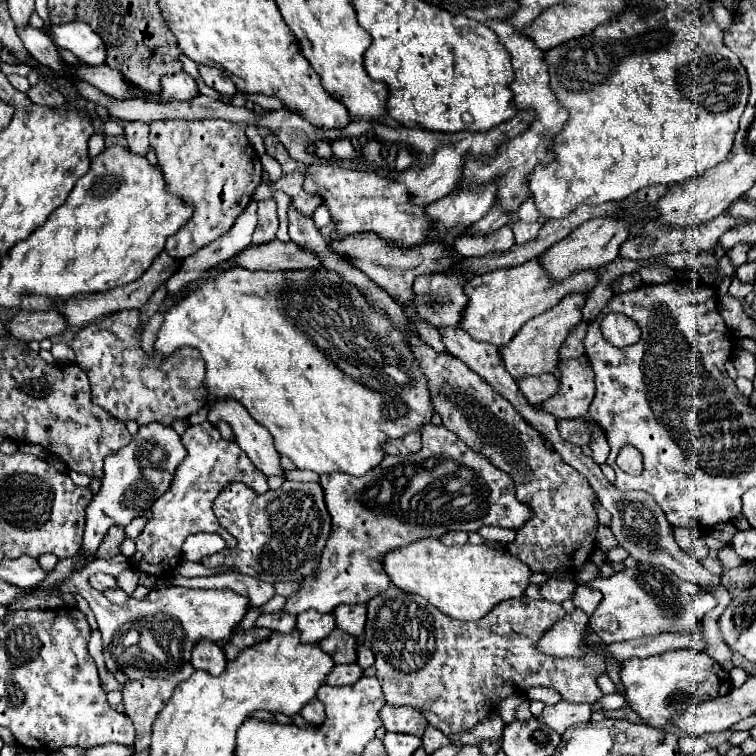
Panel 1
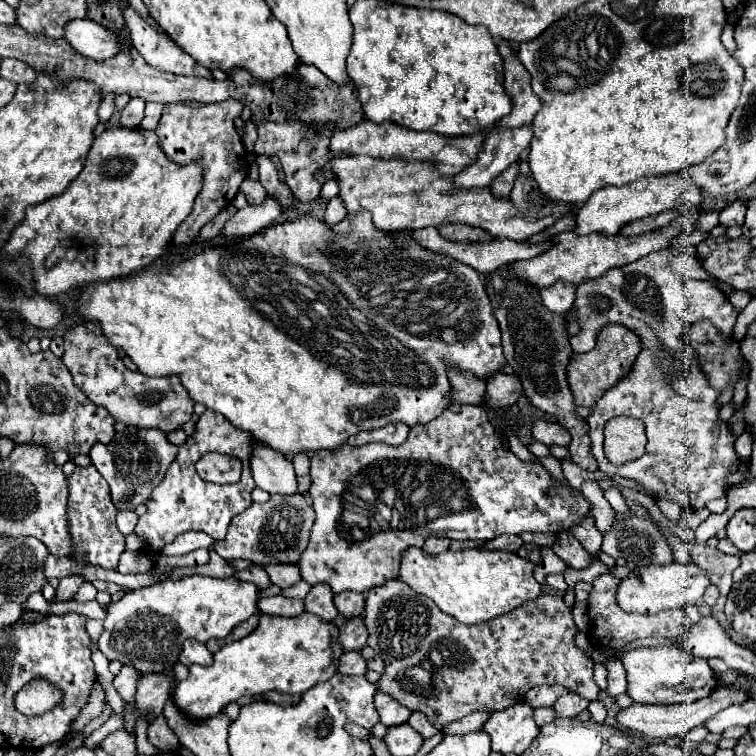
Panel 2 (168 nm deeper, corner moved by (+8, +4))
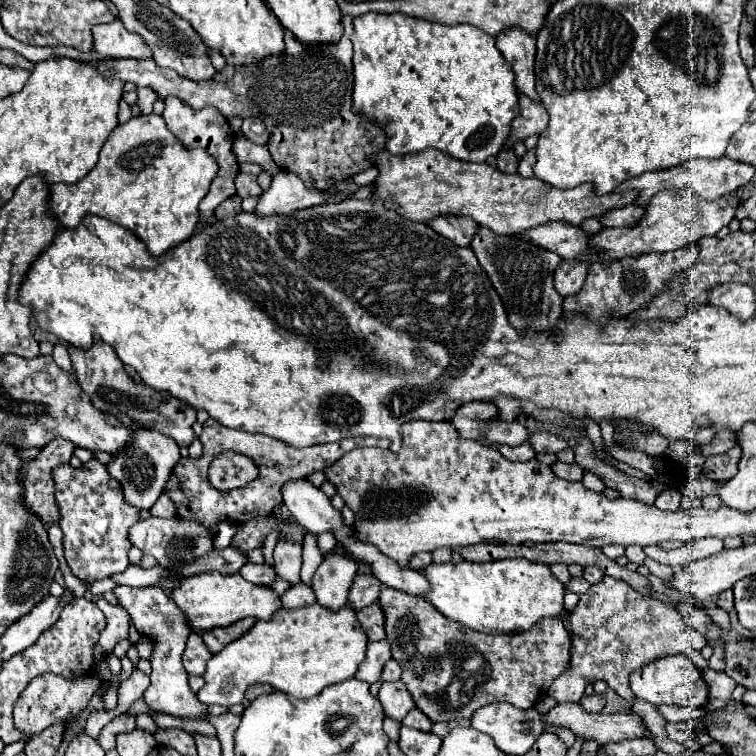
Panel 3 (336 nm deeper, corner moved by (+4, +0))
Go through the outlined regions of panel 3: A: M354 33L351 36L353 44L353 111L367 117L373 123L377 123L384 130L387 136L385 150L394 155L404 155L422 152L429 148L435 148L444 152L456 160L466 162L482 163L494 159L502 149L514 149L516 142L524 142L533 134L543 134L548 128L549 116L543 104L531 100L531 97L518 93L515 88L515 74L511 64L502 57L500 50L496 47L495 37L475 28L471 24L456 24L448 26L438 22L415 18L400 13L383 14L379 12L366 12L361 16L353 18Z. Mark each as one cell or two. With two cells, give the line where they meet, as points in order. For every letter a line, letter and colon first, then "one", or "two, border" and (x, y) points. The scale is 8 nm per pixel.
A: two, border (519, 93), (519, 113), (510, 123), (507, 138), (502, 144), (503, 148)

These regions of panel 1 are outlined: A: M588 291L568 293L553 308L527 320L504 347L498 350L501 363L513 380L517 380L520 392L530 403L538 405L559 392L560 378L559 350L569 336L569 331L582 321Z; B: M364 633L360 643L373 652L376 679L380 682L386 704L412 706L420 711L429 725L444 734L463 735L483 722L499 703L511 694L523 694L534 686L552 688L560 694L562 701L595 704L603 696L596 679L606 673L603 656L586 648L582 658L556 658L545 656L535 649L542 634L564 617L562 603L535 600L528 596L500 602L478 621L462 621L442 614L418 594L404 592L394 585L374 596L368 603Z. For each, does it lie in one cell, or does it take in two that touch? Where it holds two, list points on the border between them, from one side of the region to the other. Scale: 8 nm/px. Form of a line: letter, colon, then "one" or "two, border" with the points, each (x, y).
A: two, border (559, 376), (545, 372), (538, 375), (529, 375), (517, 381)
B: one

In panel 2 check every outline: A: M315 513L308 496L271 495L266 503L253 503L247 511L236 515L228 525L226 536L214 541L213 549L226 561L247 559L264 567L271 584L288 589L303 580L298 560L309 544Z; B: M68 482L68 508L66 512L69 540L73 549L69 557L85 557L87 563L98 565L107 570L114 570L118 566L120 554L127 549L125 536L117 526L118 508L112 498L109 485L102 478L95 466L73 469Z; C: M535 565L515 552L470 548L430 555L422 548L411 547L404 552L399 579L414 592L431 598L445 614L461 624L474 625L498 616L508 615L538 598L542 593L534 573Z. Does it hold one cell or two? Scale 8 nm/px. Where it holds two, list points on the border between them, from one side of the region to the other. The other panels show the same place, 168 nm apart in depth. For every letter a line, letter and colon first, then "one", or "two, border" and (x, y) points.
A: two, border (297, 563), (268, 563), (264, 567)
B: one
C: one

